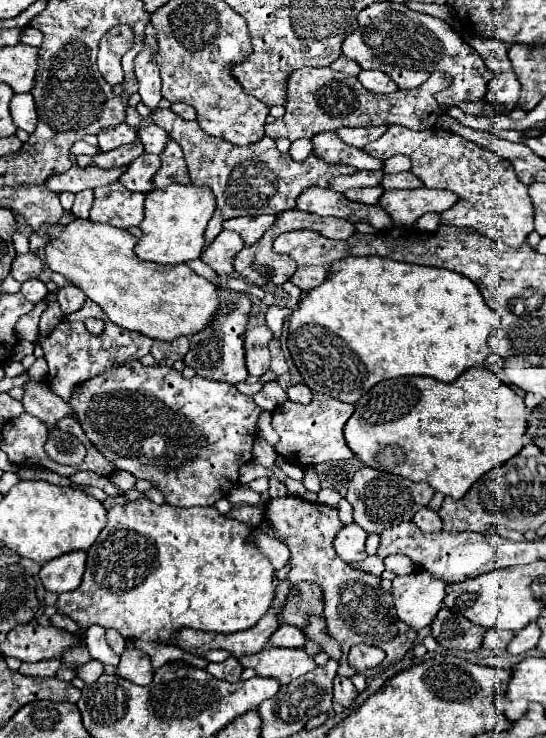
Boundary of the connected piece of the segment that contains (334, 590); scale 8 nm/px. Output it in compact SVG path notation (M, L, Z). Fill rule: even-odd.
M286 495L286 497L270 499L266 503L264 517L268 525L280 535L280 539L290 549L290 559L288 559L290 583L296 585L300 581L314 581L322 585L324 601L326 601L324 617L328 623L328 631L342 647L338 675L342 677L356 675L348 665L348 651L356 643L368 643L380 647L386 653L386 667L402 659L406 651L412 647L416 633L414 629L410 629L398 619L392 603L392 595L380 587L382 579L378 575L366 573L362 569L354 569L336 555L332 547L332 539L342 527L342 521L338 519L338 509Z

